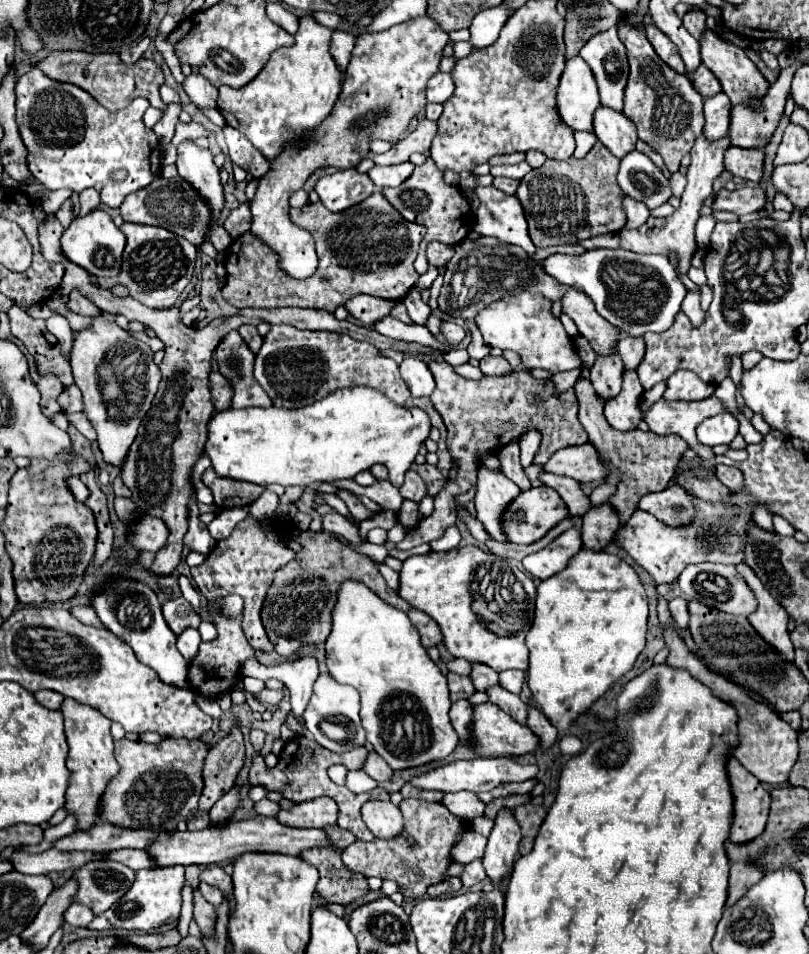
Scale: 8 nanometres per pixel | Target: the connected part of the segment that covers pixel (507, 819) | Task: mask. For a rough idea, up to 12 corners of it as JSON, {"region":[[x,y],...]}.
{"region":[[501,808],[483,856],[493,884],[511,870],[521,832]]}

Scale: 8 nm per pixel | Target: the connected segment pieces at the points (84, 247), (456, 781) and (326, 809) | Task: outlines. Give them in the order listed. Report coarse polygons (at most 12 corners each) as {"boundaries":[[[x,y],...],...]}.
{"boundaries":[[[103,210],[77,216],[63,254],[93,276],[121,268],[125,234]],[[507,758],[455,760],[409,780],[421,790],[489,792],[537,776]],[[315,798],[281,810],[277,820],[295,828],[337,822],[337,804]]]}

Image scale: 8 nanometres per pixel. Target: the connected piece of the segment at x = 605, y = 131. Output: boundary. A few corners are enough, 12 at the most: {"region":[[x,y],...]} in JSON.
{"region":[[599,106],[593,132],[617,158],[635,150],[637,128]]}

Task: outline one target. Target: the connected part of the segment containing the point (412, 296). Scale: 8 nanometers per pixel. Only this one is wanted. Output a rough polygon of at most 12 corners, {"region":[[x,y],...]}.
{"region":[[417,288],[409,290],[403,304],[413,322],[427,326],[431,308]]}

